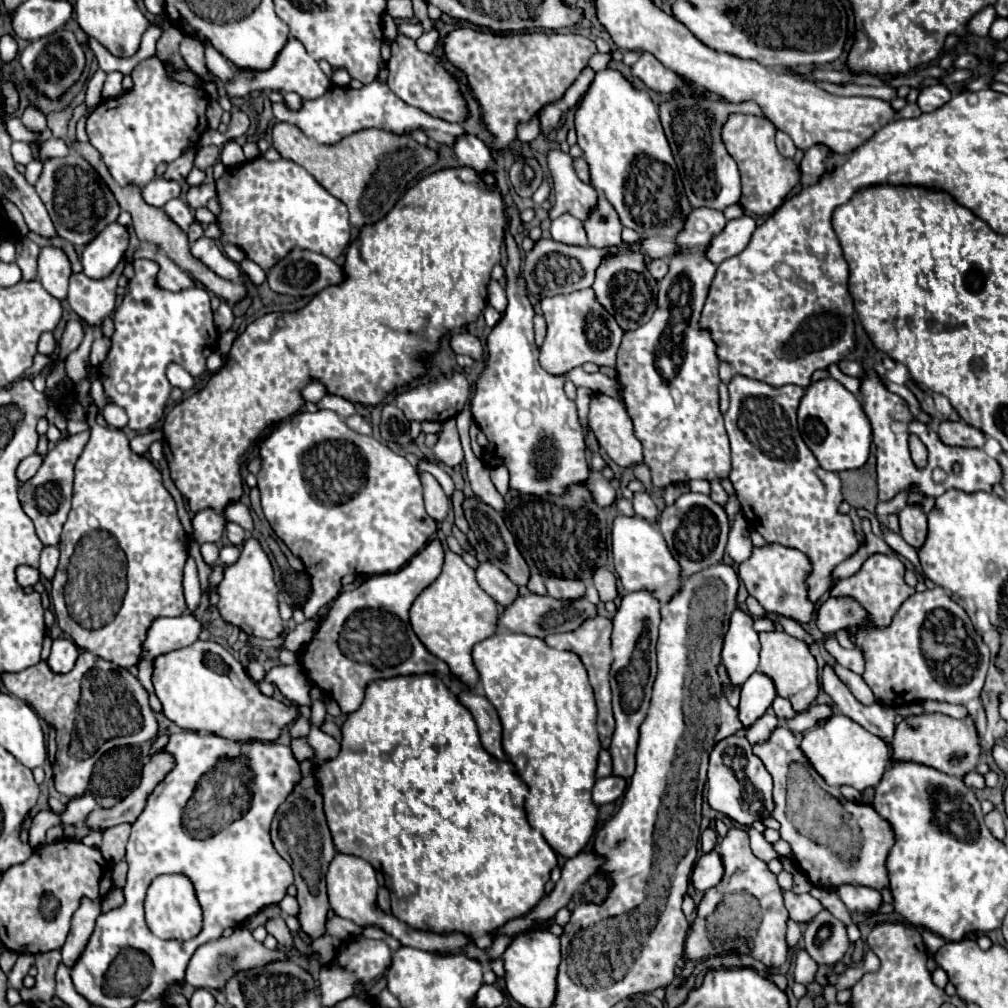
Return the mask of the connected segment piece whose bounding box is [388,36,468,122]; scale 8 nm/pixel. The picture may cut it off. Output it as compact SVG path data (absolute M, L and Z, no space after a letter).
M398 36L392 42L392 58L388 60L388 86L390 90L404 100L410 106L416 106L432 116L438 116L442 120L448 122L462 122L466 118L466 102L462 100L460 92L458 92L458 84L452 80L452 76L446 72L446 68L430 54L424 54L416 48L416 42L406 38L406 36Z

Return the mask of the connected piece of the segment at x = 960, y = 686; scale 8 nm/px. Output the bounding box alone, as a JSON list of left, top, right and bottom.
[856,588,990,706]

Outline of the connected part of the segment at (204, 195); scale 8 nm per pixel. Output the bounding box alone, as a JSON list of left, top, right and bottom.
[186,181,216,208]

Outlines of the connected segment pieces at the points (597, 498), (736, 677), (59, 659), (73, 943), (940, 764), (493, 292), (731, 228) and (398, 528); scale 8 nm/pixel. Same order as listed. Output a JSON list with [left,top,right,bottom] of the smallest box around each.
[[584,470,616,508],[722,610,760,688],[48,640,78,674],[62,900,100,968],[892,714,982,778],[488,280,504,310],[706,216,756,264],[256,410,438,618]]

